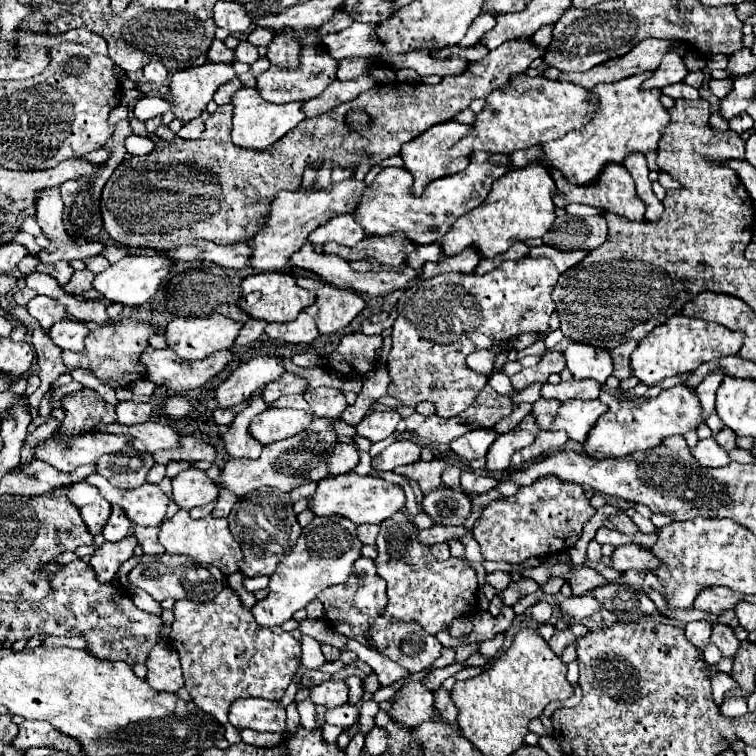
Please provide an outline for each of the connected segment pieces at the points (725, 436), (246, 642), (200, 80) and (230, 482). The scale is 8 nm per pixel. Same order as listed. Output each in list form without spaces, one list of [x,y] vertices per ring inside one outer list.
[[[723,428],[719,434],[713,434],[715,442],[721,446],[721,448],[727,448],[727,450],[733,450],[735,448],[735,432],[731,432],[731,428]]]
[[[223,588],[215,600],[211,602],[191,602],[191,600],[177,600],[173,608],[175,620],[169,632],[169,642],[179,652],[183,674],[185,674],[185,688],[191,694],[191,700],[203,712],[215,716],[223,726],[227,722],[229,706],[233,700],[239,698],[267,698],[267,700],[281,700],[287,686],[299,672],[301,666],[301,642],[295,640],[289,632],[275,628],[263,628],[255,624],[251,612],[241,604],[239,596],[231,588]]]
[[[203,64],[195,68],[177,70],[171,76],[169,92],[163,94],[163,100],[171,104],[171,112],[177,120],[187,124],[193,118],[199,118],[201,112],[211,102],[215,90],[233,80],[235,72],[229,64]]]
[[[315,417],[315,420],[309,424],[309,428],[299,432],[297,436],[291,436],[291,438],[287,438],[283,442],[273,442],[273,444],[263,446],[263,452],[261,452],[259,460],[247,460],[247,458],[243,458],[243,460],[227,460],[221,474],[219,474],[219,478],[215,480],[217,488],[227,488],[235,496],[245,496],[247,492],[257,490],[261,486],[275,486],[279,490],[285,490],[285,476],[299,476],[303,480],[313,480],[313,482],[319,482],[319,480],[327,478],[329,476],[329,472],[327,472],[327,456],[331,454],[331,450],[327,452],[327,448],[331,448],[337,442],[337,434],[333,430],[333,425],[338,421],[342,421],[342,418]]]

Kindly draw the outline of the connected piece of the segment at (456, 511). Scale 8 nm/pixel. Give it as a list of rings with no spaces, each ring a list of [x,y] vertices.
[[[437,488],[423,498],[423,510],[435,524],[457,526],[471,514],[471,500],[461,490]]]

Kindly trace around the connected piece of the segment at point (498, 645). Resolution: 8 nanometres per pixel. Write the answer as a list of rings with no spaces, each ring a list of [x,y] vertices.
[[[499,634],[499,636],[495,636],[493,640],[483,640],[481,646],[477,648],[477,652],[479,652],[479,654],[493,654],[493,656],[495,656],[495,654],[503,648],[503,642],[505,642],[503,638],[505,638],[505,636]]]

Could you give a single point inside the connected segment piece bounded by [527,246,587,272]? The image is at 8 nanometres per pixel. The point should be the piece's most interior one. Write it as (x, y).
(563, 260)

